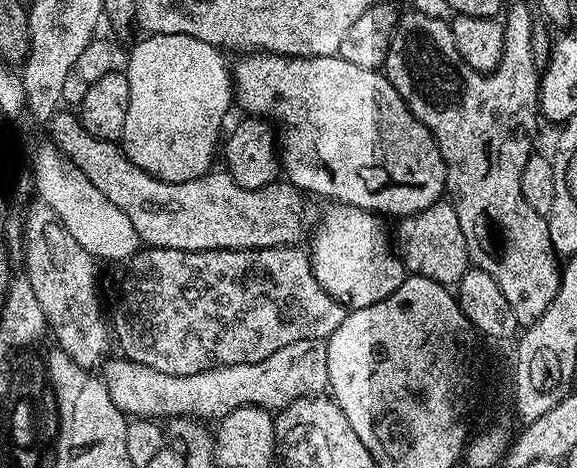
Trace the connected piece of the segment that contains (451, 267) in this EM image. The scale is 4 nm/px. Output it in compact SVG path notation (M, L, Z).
M436 202L400 222L395 240L406 271L434 279L444 286L456 285L470 268L471 261L466 236L452 203Z

